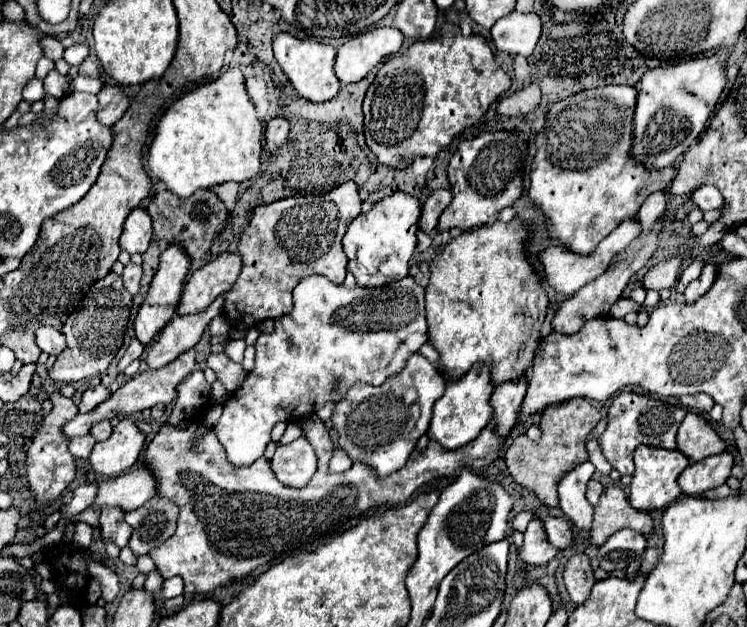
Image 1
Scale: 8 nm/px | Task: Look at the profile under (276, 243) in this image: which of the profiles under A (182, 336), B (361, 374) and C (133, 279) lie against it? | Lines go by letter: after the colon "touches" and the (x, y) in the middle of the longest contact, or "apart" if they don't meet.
A: touches (223, 302)
B: touches (299, 282)
C: apart

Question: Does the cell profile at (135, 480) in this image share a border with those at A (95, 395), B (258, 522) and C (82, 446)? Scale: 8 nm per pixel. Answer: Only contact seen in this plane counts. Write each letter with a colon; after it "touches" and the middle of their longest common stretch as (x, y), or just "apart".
A: apart
B: touches (154, 475)
C: apart

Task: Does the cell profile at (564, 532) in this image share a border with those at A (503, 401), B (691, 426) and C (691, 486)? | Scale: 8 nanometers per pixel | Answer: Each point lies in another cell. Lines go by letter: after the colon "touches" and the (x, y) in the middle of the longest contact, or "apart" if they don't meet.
A: apart
B: apart
C: apart

